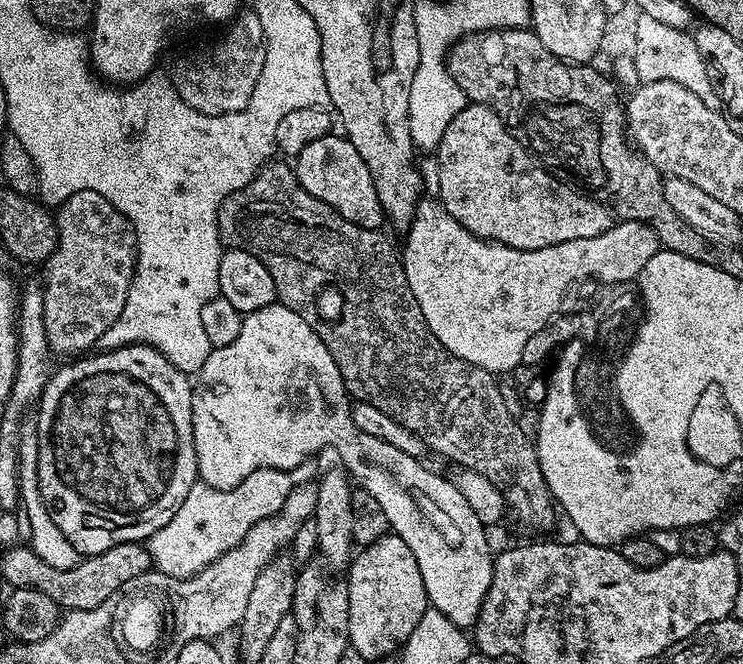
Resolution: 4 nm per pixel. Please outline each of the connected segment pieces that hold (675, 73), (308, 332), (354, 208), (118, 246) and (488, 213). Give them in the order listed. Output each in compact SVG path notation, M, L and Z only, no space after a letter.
M641 12L638 18L637 46L630 55L636 62L641 84L663 80L678 82L678 86L686 86L690 94L698 94L698 98L702 98L706 106L714 109L721 107L720 93L714 83L709 61L704 59L685 29L666 26L666 22L658 22L655 18L650 18L650 14Z
M277 302L247 313L240 321L234 342L213 348L206 362L202 362L192 385L192 441L199 479L218 492L238 486L238 482L259 468L296 470L307 456L324 447L336 447L349 477L378 498L389 529L410 546L414 562L422 570L422 586L426 586L429 605L446 614L460 628L466 630L475 625L493 580L495 557L488 544L486 527L447 475L431 472L417 457L402 454L390 442L382 442L382 438L374 438L374 434L366 434L354 426L350 397L338 366L330 350L326 350L326 342L322 342L295 307Z
M329 134L318 138L318 142L310 142L310 146L294 157L294 171L306 194L318 198L359 228L379 229L380 223L385 223L386 217L378 202L378 190L374 190L374 178L370 178L370 170L366 170L362 154L354 150L347 136Z
M78 190L70 194L70 198L59 205L55 218L58 242L54 254L42 268L46 338L53 353L84 354L99 345L102 334L114 326L118 314L122 314L122 306L126 306L132 277L136 274L136 235L130 221L117 208L110 206L102 194L94 194L94 190Z
M471 102L454 118L454 122L450 122L450 126L446 126L446 134L442 134L439 146L434 149L434 159L438 164L438 186L440 187L438 199L463 228L470 230L470 234L474 234L479 240L505 244L514 250L542 250L546 246L558 246L558 242L574 242L574 238L594 238L605 232L607 228L612 227L614 216L609 205L577 190L573 185L564 183L563 180L556 179L547 168L537 163L533 153L519 139L517 139L518 141L516 139L517 137L509 132L508 127L494 114L494 110Z

